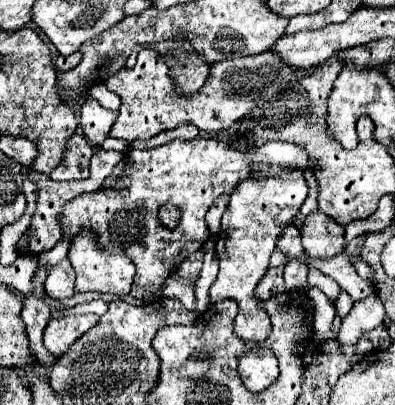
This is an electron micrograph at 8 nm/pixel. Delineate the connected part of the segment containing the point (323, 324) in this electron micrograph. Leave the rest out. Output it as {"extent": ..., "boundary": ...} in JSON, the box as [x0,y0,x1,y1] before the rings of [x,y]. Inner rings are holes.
{"extent":[302,284,336,341],"boundary":[[[306,284],[302,290],[314,303],[314,331],[320,341],[328,341],[334,337],[332,321],[336,317],[336,309],[329,299],[316,287]]]}

